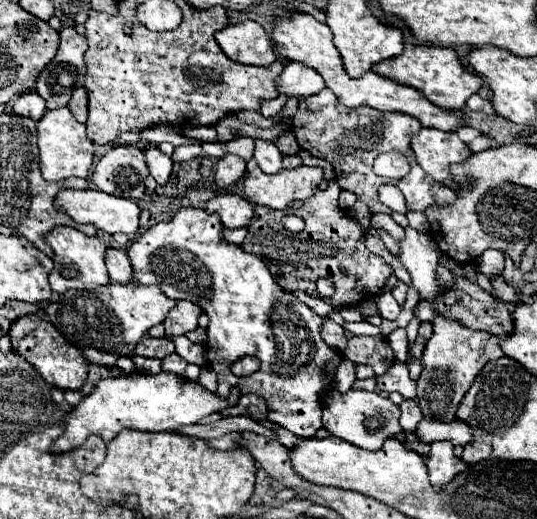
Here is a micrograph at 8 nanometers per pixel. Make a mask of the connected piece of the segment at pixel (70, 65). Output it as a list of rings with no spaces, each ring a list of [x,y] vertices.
[[[75,27],[61,29],[61,45],[53,61],[37,77],[35,91],[45,99],[47,109],[65,107],[71,93],[83,85],[85,63],[83,53],[87,51],[87,39],[75,31]]]

